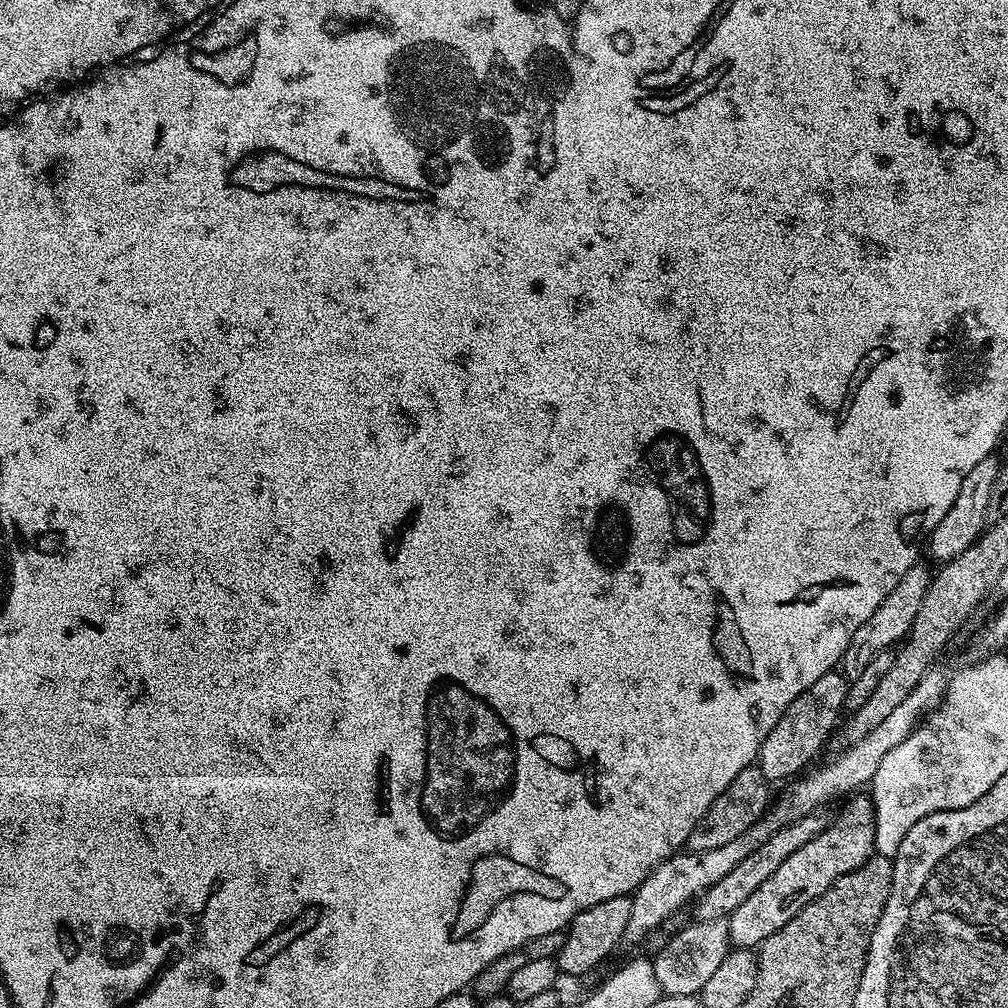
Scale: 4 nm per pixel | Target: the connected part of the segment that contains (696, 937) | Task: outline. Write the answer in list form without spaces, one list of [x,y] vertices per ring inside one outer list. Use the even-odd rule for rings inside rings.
[[[727,919],[705,920],[693,925],[692,932],[680,932],[670,937],[664,949],[652,960],[658,986],[665,996],[699,997],[706,981],[716,973],[722,958],[726,958],[730,950]]]

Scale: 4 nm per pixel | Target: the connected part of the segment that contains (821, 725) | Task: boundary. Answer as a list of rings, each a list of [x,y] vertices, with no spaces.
[[[833,670],[822,674],[814,686],[802,690],[802,694],[798,694],[798,698],[786,706],[786,714],[778,718],[774,730],[757,753],[757,767],[760,767],[768,781],[787,781],[805,771],[815,761],[813,759],[823,748],[828,736],[832,731],[833,735],[841,723],[840,711],[845,711],[848,687],[849,681],[839,671]]]

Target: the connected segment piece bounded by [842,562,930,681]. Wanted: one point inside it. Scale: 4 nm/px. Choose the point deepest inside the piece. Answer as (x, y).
(890, 624)

